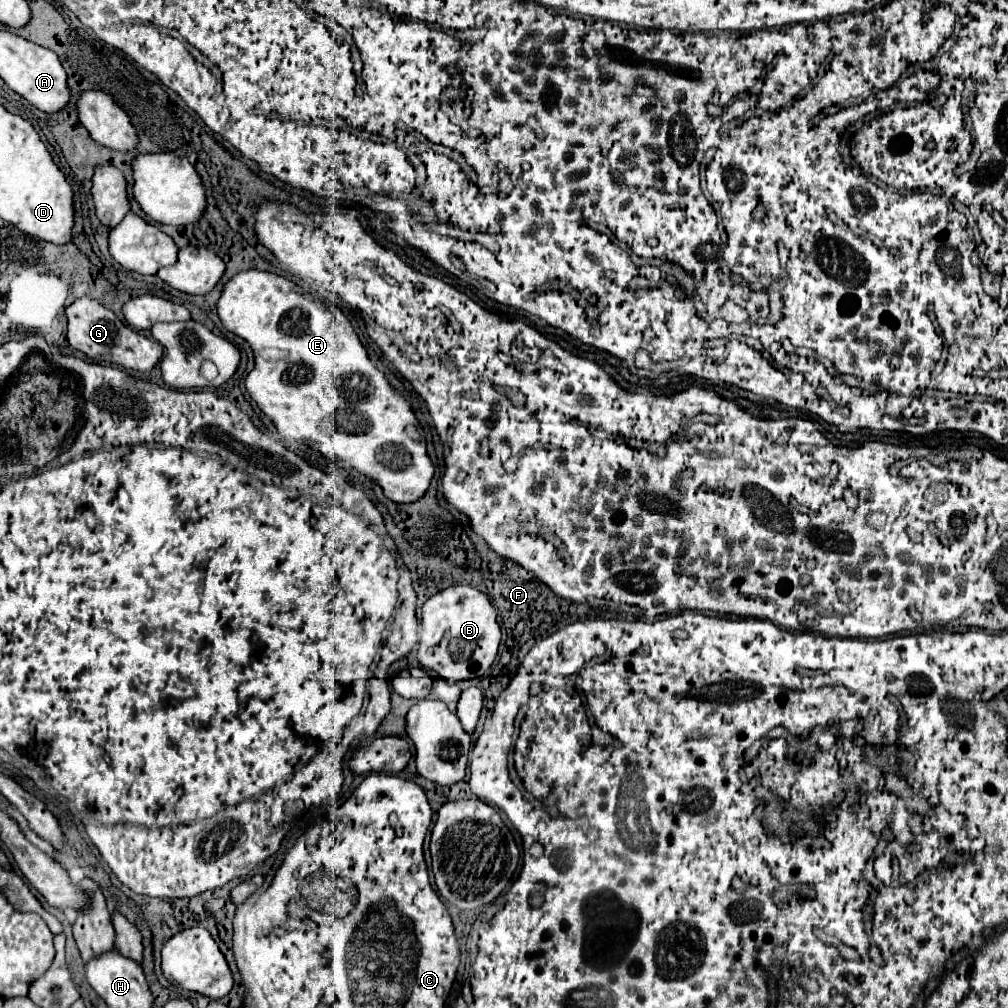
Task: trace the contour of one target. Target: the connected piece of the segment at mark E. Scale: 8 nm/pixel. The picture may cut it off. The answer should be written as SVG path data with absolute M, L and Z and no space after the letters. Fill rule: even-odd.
M252 268L238 272L226 282L216 308L224 328L252 346L254 368L246 376L246 390L284 438L308 442L312 450L328 460L340 458L362 476L374 480L392 502L406 504L424 496L434 476L424 430L410 404L394 392L384 374L368 360L352 324L337 305L308 300L292 280Z

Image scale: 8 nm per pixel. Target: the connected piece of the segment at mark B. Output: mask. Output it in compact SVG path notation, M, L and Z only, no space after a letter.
M468 585L450 586L436 592L422 604L422 632L418 660L448 682L480 678L496 660L500 644L500 626L486 594Z

